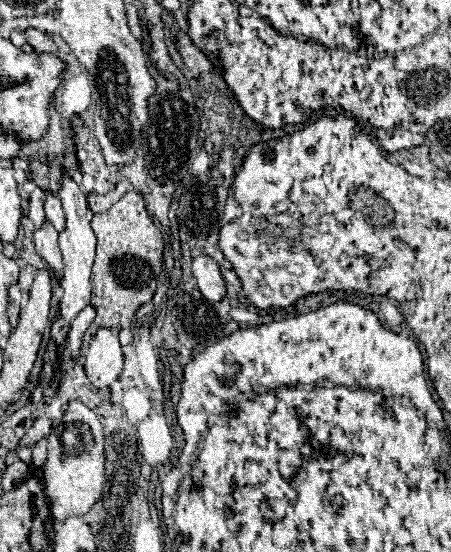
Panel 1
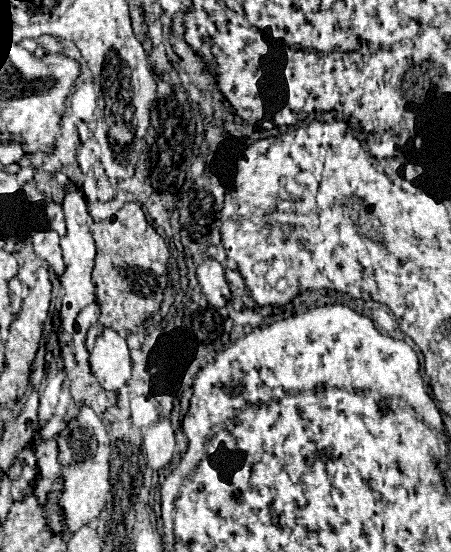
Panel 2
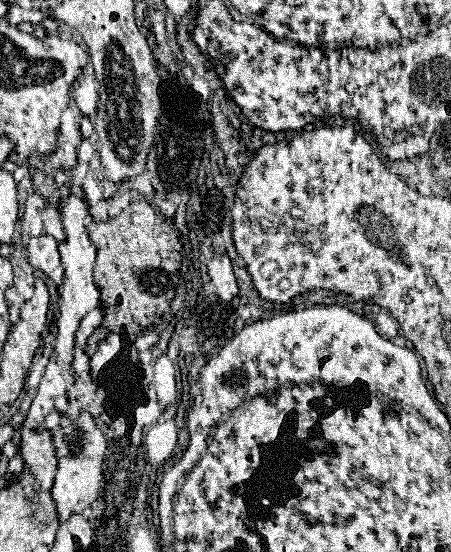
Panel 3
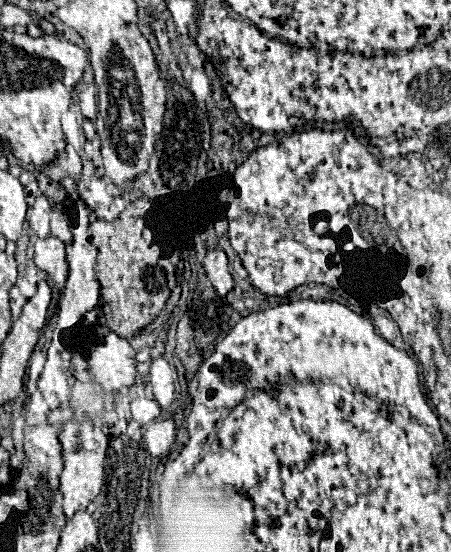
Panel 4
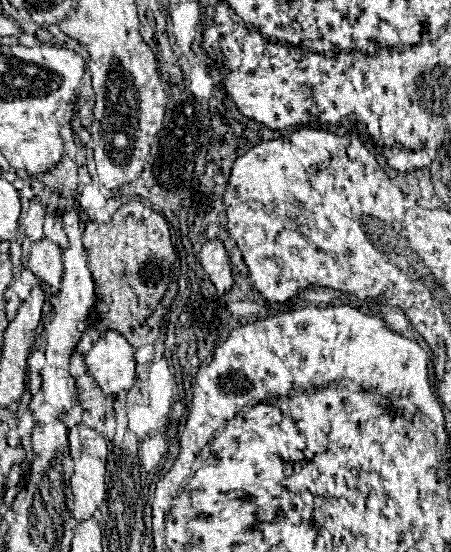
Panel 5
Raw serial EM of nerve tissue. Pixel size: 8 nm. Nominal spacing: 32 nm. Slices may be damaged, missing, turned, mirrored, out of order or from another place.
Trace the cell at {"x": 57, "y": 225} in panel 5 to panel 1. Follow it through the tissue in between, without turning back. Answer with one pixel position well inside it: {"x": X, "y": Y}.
{"x": 56, "y": 215}

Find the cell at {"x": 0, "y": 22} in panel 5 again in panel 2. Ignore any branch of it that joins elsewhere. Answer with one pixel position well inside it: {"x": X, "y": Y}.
{"x": 99, "y": 20}

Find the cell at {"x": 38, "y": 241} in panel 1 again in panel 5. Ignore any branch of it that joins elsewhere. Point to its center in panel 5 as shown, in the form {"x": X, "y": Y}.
{"x": 46, "y": 263}

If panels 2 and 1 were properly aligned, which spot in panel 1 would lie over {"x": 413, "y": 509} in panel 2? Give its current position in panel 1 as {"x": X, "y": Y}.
{"x": 413, "y": 506}

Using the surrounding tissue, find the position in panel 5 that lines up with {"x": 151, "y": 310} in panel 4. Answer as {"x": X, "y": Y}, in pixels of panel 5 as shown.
{"x": 147, "y": 305}

